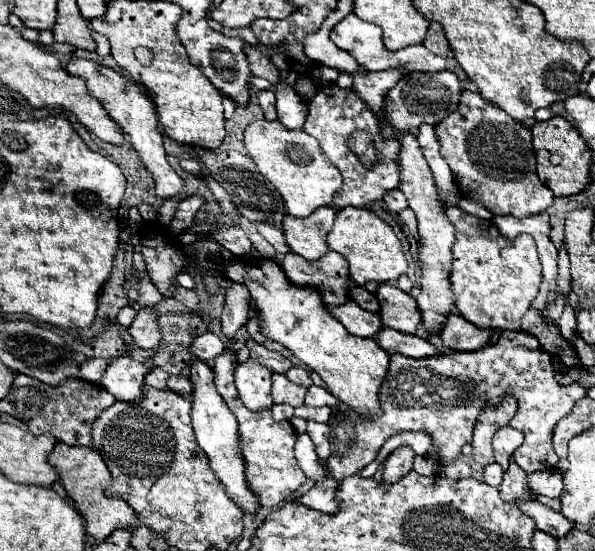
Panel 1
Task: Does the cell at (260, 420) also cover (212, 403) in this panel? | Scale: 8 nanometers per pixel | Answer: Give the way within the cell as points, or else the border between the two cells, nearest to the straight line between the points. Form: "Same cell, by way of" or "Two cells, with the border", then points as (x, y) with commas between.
Two cells, with the border (211, 365), (215, 372), (214, 382), (217, 391), (238, 421), (239, 449), (243, 458), (244, 472)

